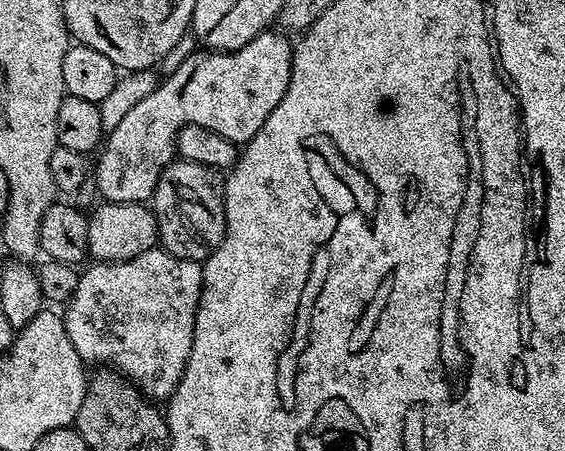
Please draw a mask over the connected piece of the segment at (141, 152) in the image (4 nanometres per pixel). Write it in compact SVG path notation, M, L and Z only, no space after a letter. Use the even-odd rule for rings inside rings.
M267 29L248 41L248 45L239 51L195 49L191 52L175 72L167 74L157 84L154 92L137 101L121 118L120 125L105 136L102 156L98 163L96 159L92 171L92 183L93 186L98 186L101 198L107 203L146 203L153 200L154 190L164 169L175 162L178 130L187 123L199 123L204 129L212 129L212 133L220 133L220 137L229 143L244 145L256 137L256 133L260 133L260 125L268 121L268 113L280 105L280 97L284 97L288 89L292 43L285 39L285 34L282 35L277 35L274 29Z

